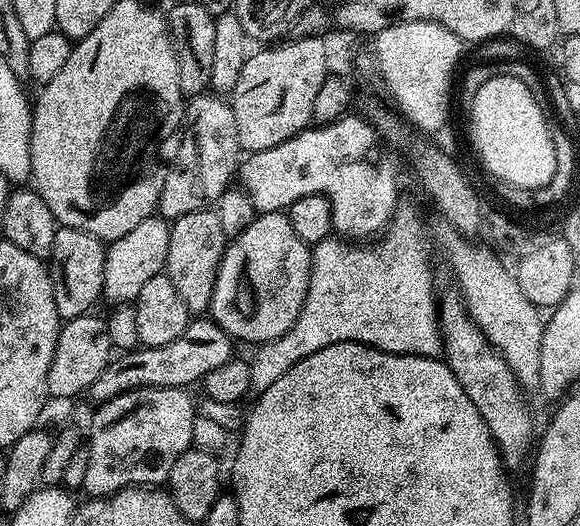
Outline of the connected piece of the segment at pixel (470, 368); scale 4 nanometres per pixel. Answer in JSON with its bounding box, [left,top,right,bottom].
[438,291,536,470]

